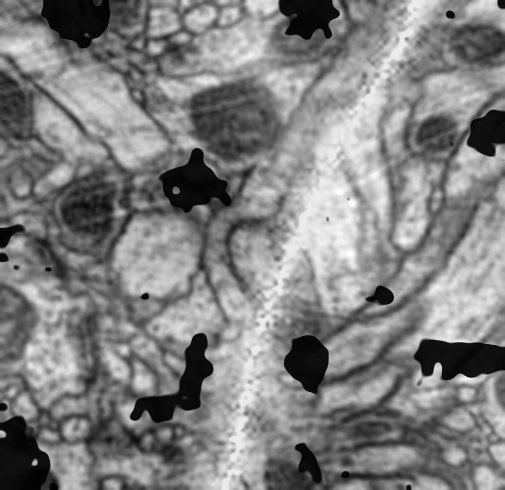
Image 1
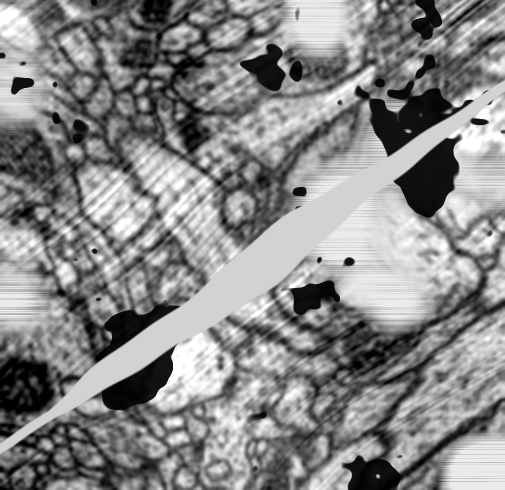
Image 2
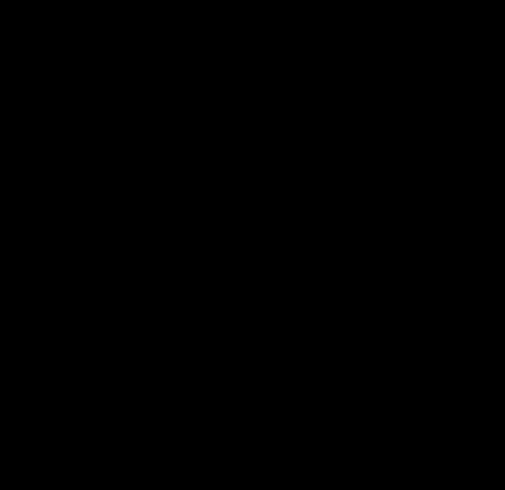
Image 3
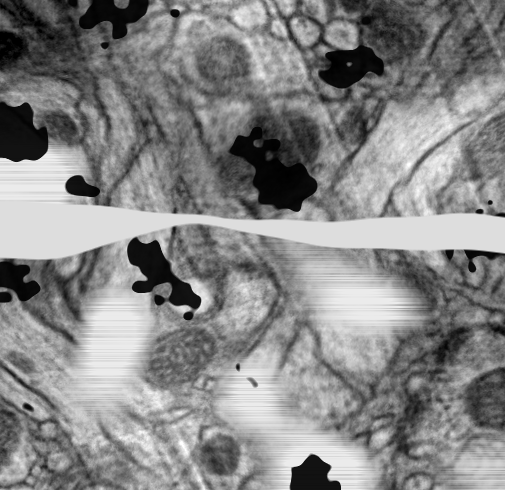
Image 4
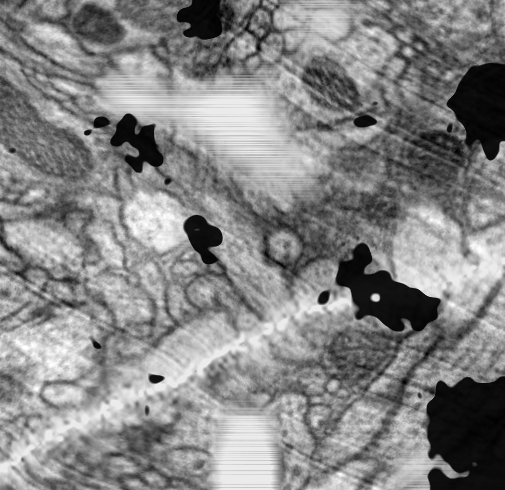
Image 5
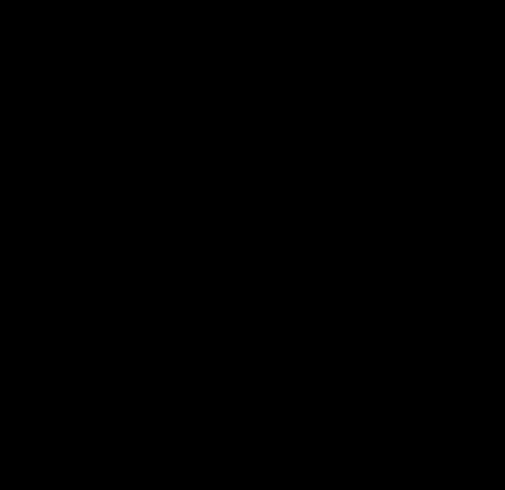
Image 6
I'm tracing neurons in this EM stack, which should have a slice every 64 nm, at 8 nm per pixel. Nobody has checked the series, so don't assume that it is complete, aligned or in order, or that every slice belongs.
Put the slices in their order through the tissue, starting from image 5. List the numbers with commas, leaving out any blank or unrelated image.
5, 2, 4, 1

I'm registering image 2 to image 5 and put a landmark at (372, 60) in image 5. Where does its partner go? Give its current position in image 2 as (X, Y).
(358, 21)

